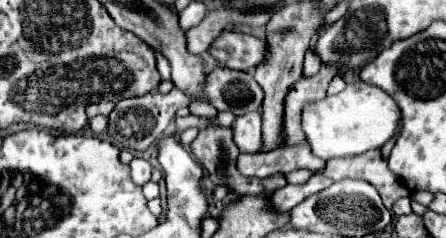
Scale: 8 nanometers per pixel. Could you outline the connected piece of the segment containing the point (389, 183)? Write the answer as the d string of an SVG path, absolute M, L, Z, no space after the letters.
M369 150L359 158L333 158L331 162L327 162L323 174L333 178L335 182L343 178L353 178L373 184L389 210L397 198L409 196L409 192L391 174L381 150Z

